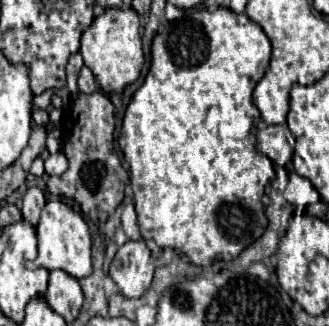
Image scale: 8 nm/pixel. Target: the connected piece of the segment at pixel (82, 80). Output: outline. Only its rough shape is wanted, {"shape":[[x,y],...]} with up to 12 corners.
{"shape":[[87,66],[79,72],[79,92],[97,90],[95,76]]}

